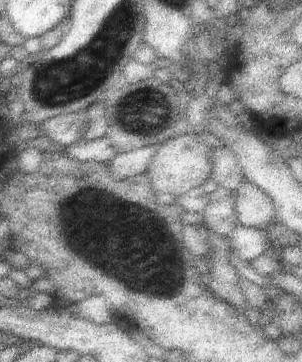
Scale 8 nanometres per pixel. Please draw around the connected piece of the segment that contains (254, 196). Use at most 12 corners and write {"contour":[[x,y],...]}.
{"contour":[[247,180],[233,191],[239,224],[267,229],[271,199]]}

